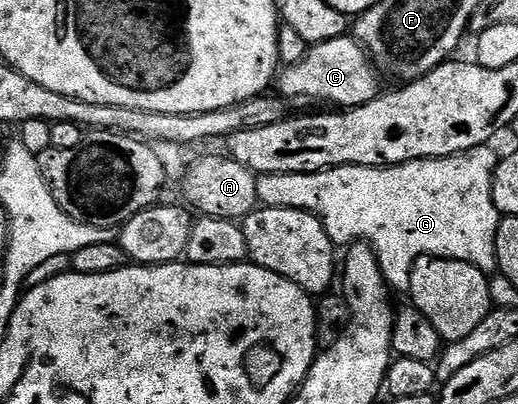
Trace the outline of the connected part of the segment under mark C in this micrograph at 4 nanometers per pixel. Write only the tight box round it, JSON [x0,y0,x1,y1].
[277,34,381,109]

